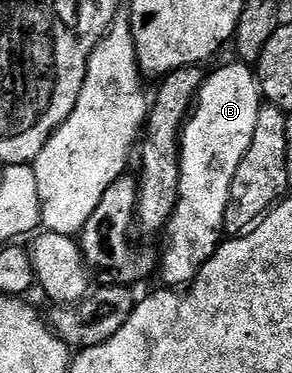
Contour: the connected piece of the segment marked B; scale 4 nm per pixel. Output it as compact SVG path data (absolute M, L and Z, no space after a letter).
M235 64L224 65L205 76L200 94L189 112L188 120L184 122L184 132L180 135L180 198L176 201L172 220L168 222L168 246L164 249L164 257L162 253L158 261L159 276L164 276L163 284L168 287L184 287L195 281L200 269L220 245L226 203L230 199L230 183L234 183L234 171L238 171L238 163L242 163L242 155L246 155L250 139L254 139L254 127L258 123L258 111L262 104L258 77L247 64Z

